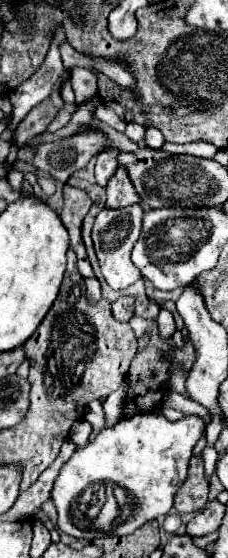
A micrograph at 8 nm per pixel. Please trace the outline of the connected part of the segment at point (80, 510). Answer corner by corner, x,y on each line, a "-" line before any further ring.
160,410
136,414
134,418
120,420
116,426
102,430
84,448
76,448
54,480
50,498
58,510
58,530
74,538
90,540
90,528
94,528
96,520
90,518
90,506
100,504
104,490
102,486
106,484
118,484
120,488
126,488
128,496
134,500
134,516
130,516
126,524
114,528
112,534
132,534
144,522
166,516
172,508
174,494
186,480
192,448
200,440
202,432
204,424
198,416
186,416
178,422
170,422

